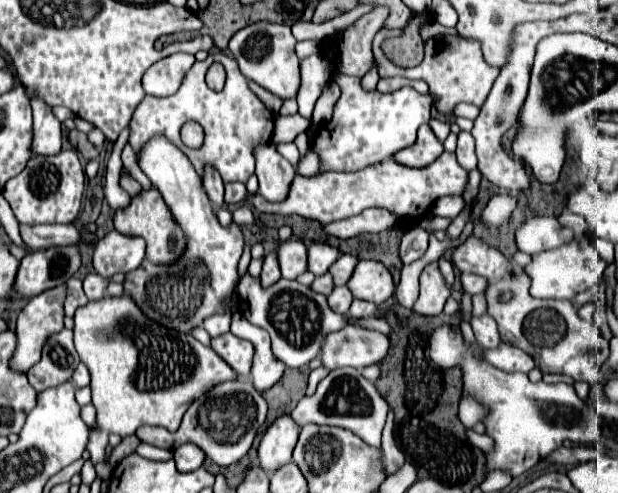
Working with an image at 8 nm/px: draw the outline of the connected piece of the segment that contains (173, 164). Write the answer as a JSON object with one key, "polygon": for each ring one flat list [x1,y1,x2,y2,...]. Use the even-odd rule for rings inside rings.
{"polygon":[[152,137,142,145,136,155,138,167,162,193,176,225,186,233,186,249,174,265,154,265,142,261,142,265,124,279,124,295,132,297,138,309,146,313,158,325,190,333,190,329,202,325,202,321,214,313,224,311,224,301,232,297,240,281,238,263,244,249,244,237,240,227,222,227,212,201,206,197,204,185,190,159,168,137]]}

